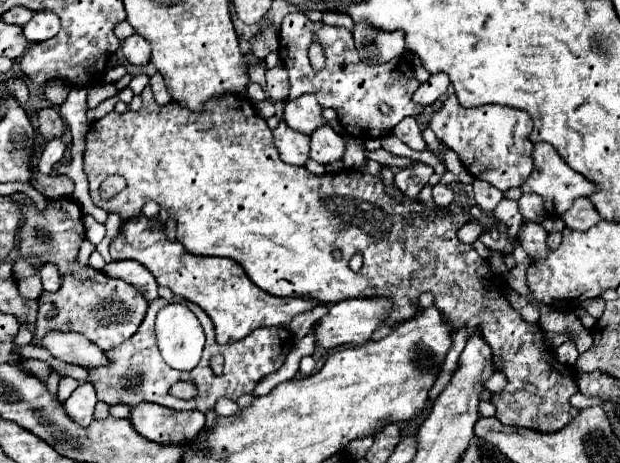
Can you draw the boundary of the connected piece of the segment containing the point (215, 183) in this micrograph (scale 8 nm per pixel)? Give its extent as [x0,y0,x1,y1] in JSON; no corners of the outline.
[84,87,578,433]

